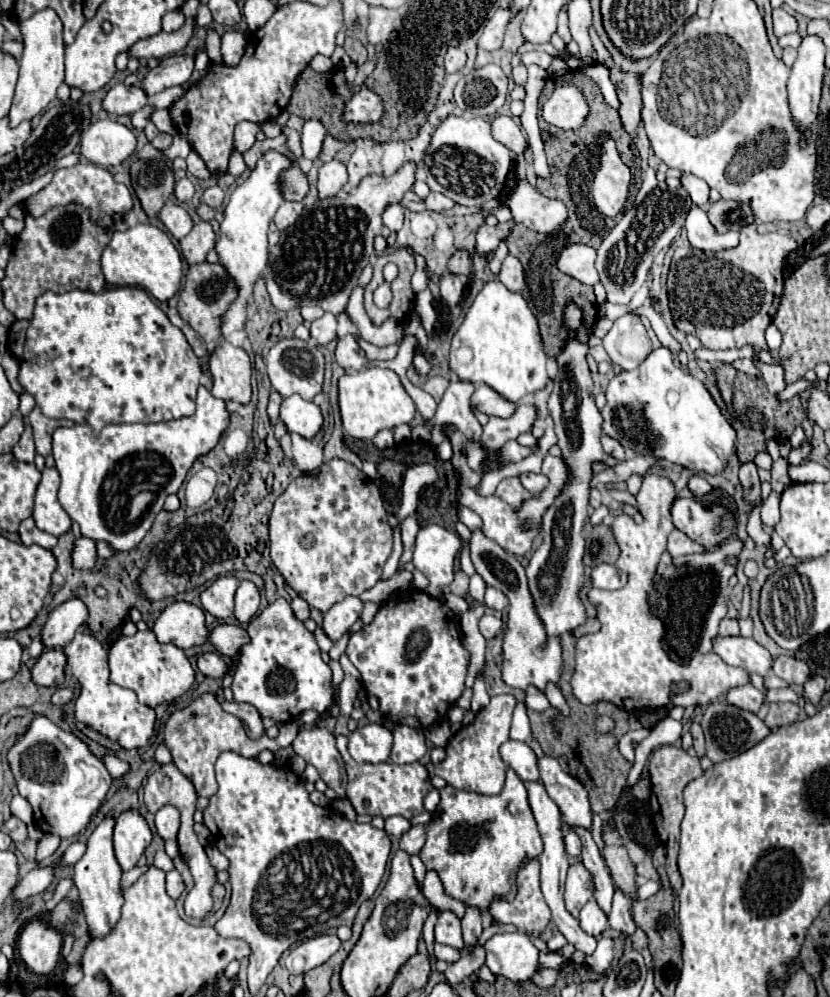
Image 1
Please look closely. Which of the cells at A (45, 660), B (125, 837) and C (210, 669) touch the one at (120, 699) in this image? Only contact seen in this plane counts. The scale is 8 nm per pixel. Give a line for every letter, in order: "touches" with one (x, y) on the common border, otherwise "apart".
A: touches (66, 657)
B: apart
C: apart

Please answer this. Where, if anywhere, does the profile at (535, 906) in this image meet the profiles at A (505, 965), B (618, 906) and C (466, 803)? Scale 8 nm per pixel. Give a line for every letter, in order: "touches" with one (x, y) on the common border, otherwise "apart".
A: touches (526, 933)
B: apart
C: touches (515, 883)

